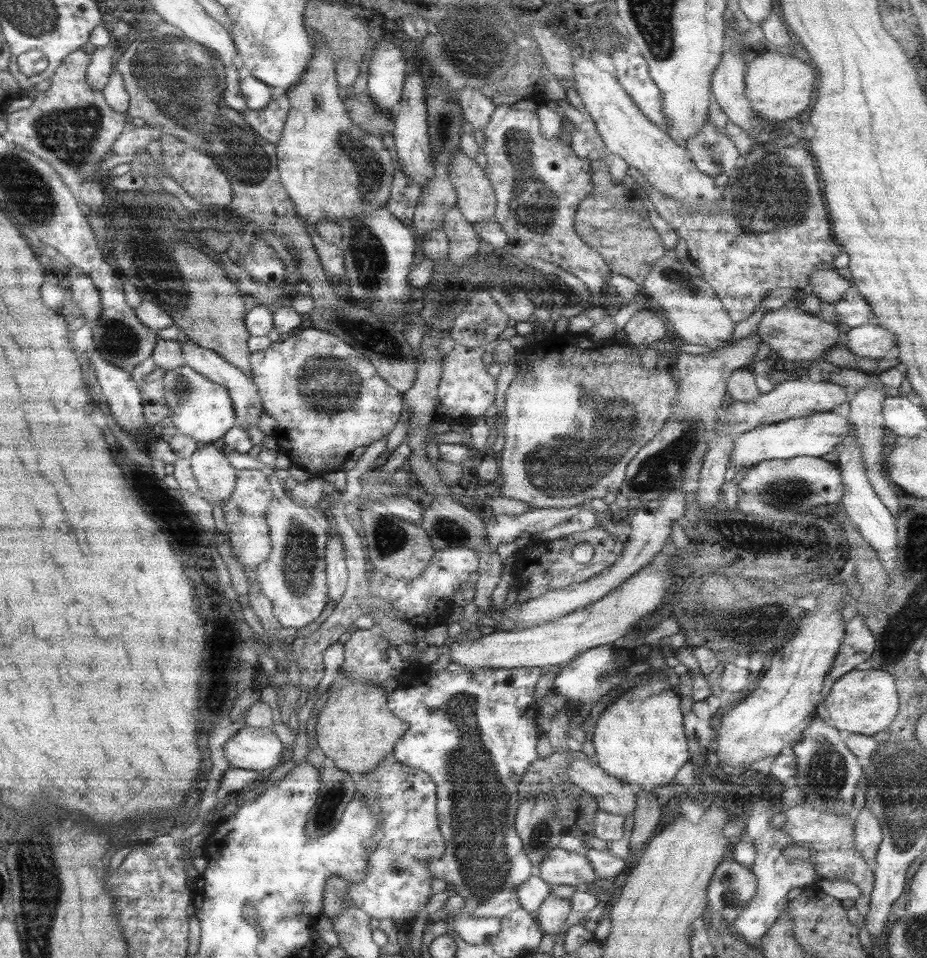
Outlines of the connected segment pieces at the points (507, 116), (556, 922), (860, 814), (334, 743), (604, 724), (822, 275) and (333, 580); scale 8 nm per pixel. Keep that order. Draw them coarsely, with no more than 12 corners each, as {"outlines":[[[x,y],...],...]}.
{"outlines":[[[495,106],[482,170],[502,252],[600,294],[609,267],[573,228],[591,194],[570,135]],[[549,893],[532,915],[555,938],[572,908]],[[863,807],[853,813],[853,848],[872,858],[882,839],[879,819]],[[338,672],[317,750],[349,774],[392,754],[406,725],[381,686]],[[659,674],[608,704],[593,762],[645,792],[690,758]],[[836,269],[813,270],[811,292],[834,303],[850,286]],[[328,532],[323,560],[328,600],[346,587],[344,546]]]}

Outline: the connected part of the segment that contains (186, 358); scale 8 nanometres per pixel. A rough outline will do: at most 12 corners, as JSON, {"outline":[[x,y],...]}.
{"outline":[[183,336],[183,364],[227,390],[236,425],[256,426],[258,390],[216,352]]}

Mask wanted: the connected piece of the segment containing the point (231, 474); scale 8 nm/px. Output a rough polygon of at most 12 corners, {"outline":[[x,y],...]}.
{"outline":[[211,444],[188,461],[196,494],[220,507],[233,492],[236,470]]}

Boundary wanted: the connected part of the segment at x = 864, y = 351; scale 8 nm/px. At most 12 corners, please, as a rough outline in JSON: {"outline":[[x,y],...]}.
{"outline":[[873,322],[844,329],[857,358],[881,359],[894,336]]}

